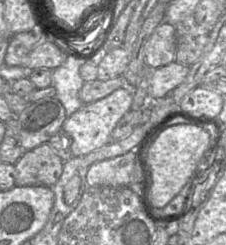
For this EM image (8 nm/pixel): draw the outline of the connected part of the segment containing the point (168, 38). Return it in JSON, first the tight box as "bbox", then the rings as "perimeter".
{"bbox":[145,21,175,69],"perimeter":[[[163,21],[150,35],[145,45],[145,64],[150,69],[168,65],[175,61],[175,26]]]}

